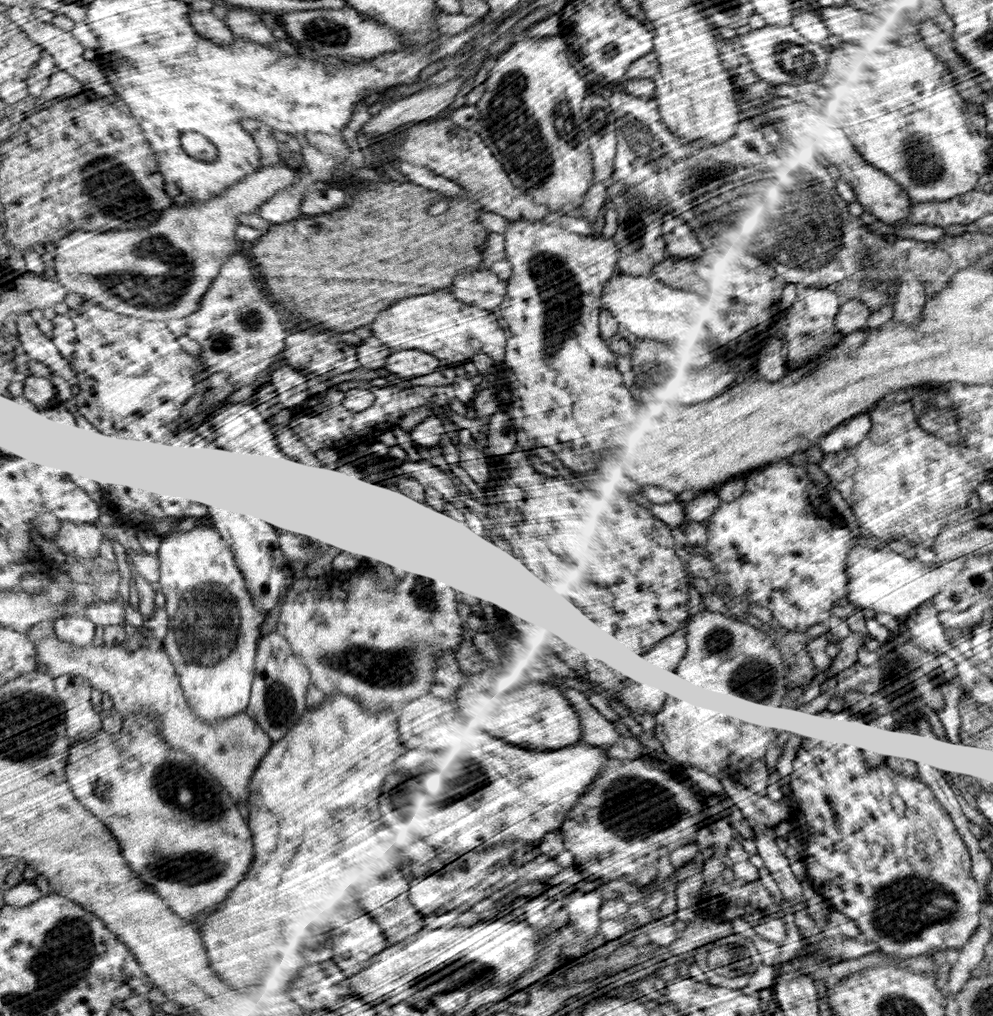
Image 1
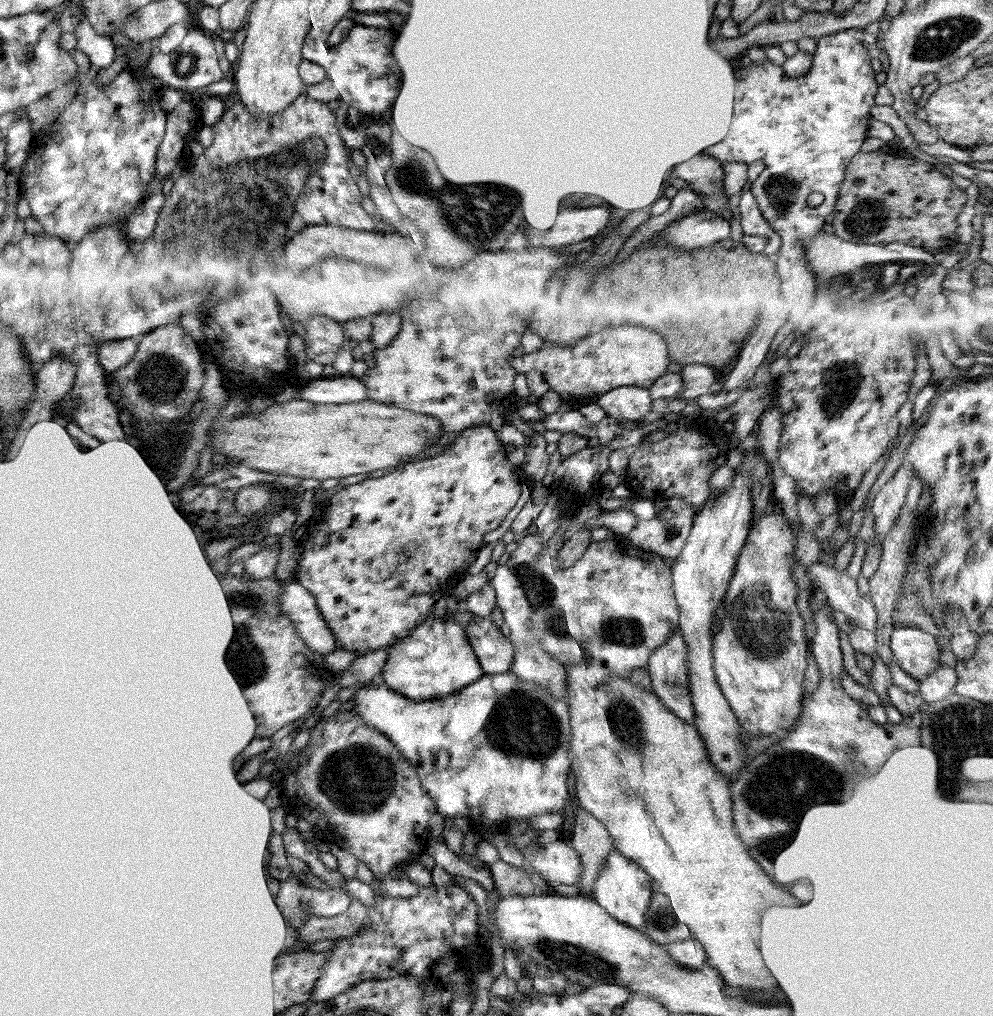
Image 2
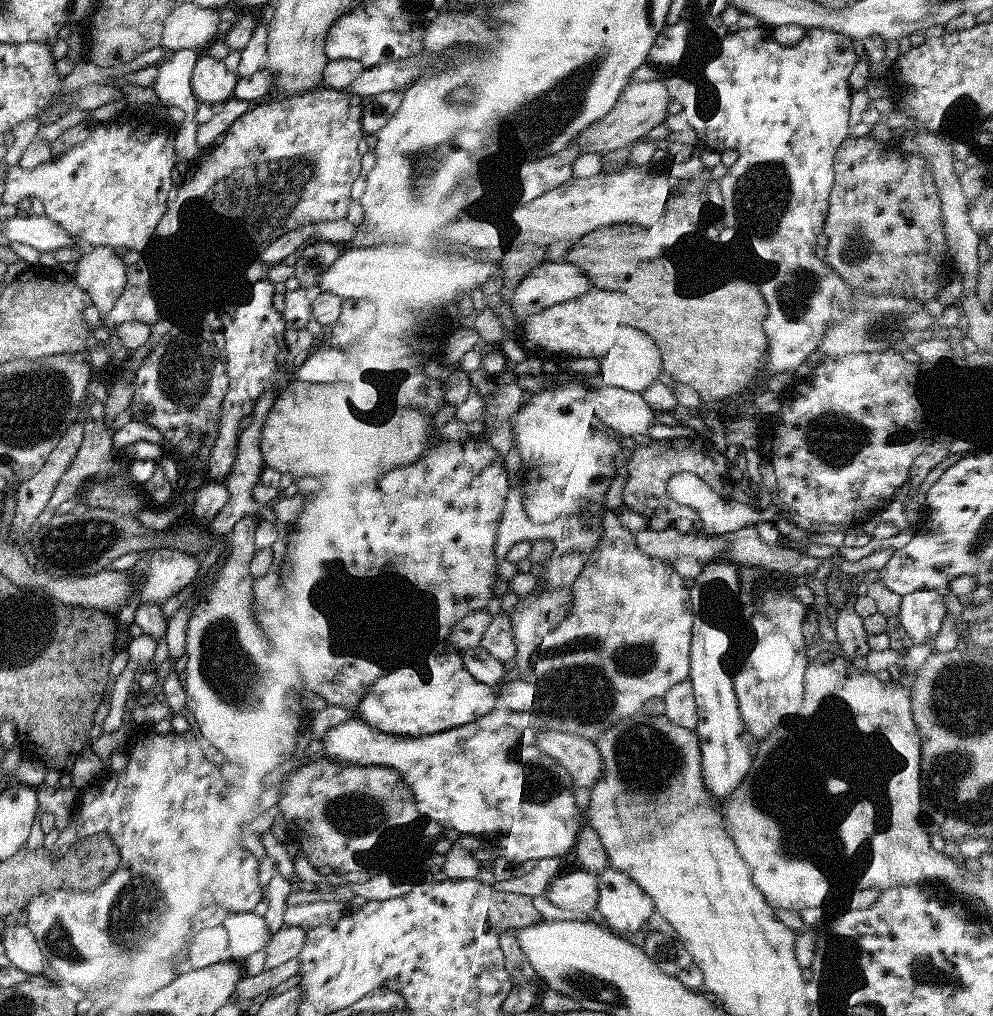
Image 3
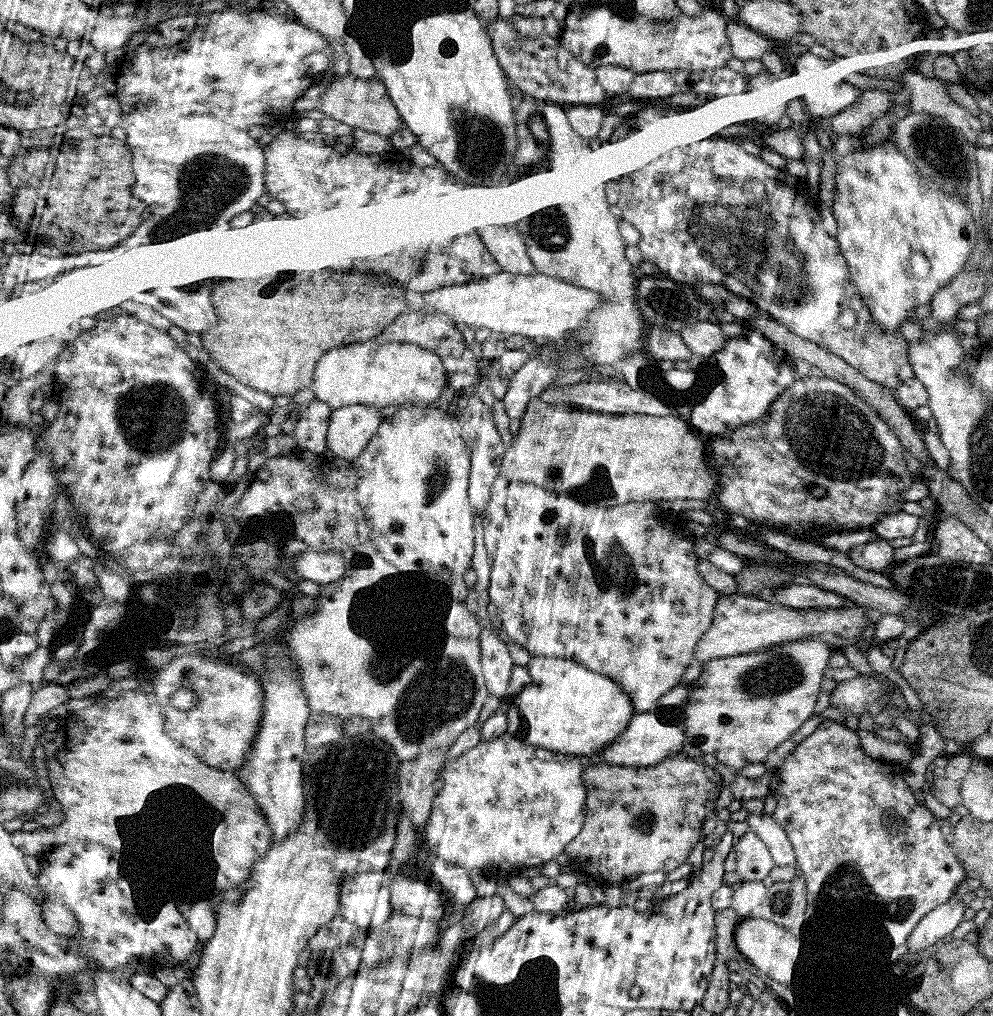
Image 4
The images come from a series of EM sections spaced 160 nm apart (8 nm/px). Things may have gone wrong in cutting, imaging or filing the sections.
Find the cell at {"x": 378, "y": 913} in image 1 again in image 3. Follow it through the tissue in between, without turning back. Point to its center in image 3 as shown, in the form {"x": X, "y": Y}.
{"x": 589, "y": 852}

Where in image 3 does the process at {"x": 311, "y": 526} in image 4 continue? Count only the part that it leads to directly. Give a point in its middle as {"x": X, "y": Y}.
{"x": 645, "y": 496}

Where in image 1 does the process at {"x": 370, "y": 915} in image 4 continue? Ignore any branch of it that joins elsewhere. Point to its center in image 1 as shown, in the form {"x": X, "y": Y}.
{"x": 358, "y": 941}

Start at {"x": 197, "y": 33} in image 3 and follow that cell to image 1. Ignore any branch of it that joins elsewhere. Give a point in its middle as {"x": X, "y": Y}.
{"x": 850, "y": 24}

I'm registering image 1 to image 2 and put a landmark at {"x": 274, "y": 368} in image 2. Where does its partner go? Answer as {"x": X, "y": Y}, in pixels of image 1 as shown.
{"x": 719, "y": 354}

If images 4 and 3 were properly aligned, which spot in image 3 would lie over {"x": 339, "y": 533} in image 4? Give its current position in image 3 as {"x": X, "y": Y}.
{"x": 659, "y": 520}

